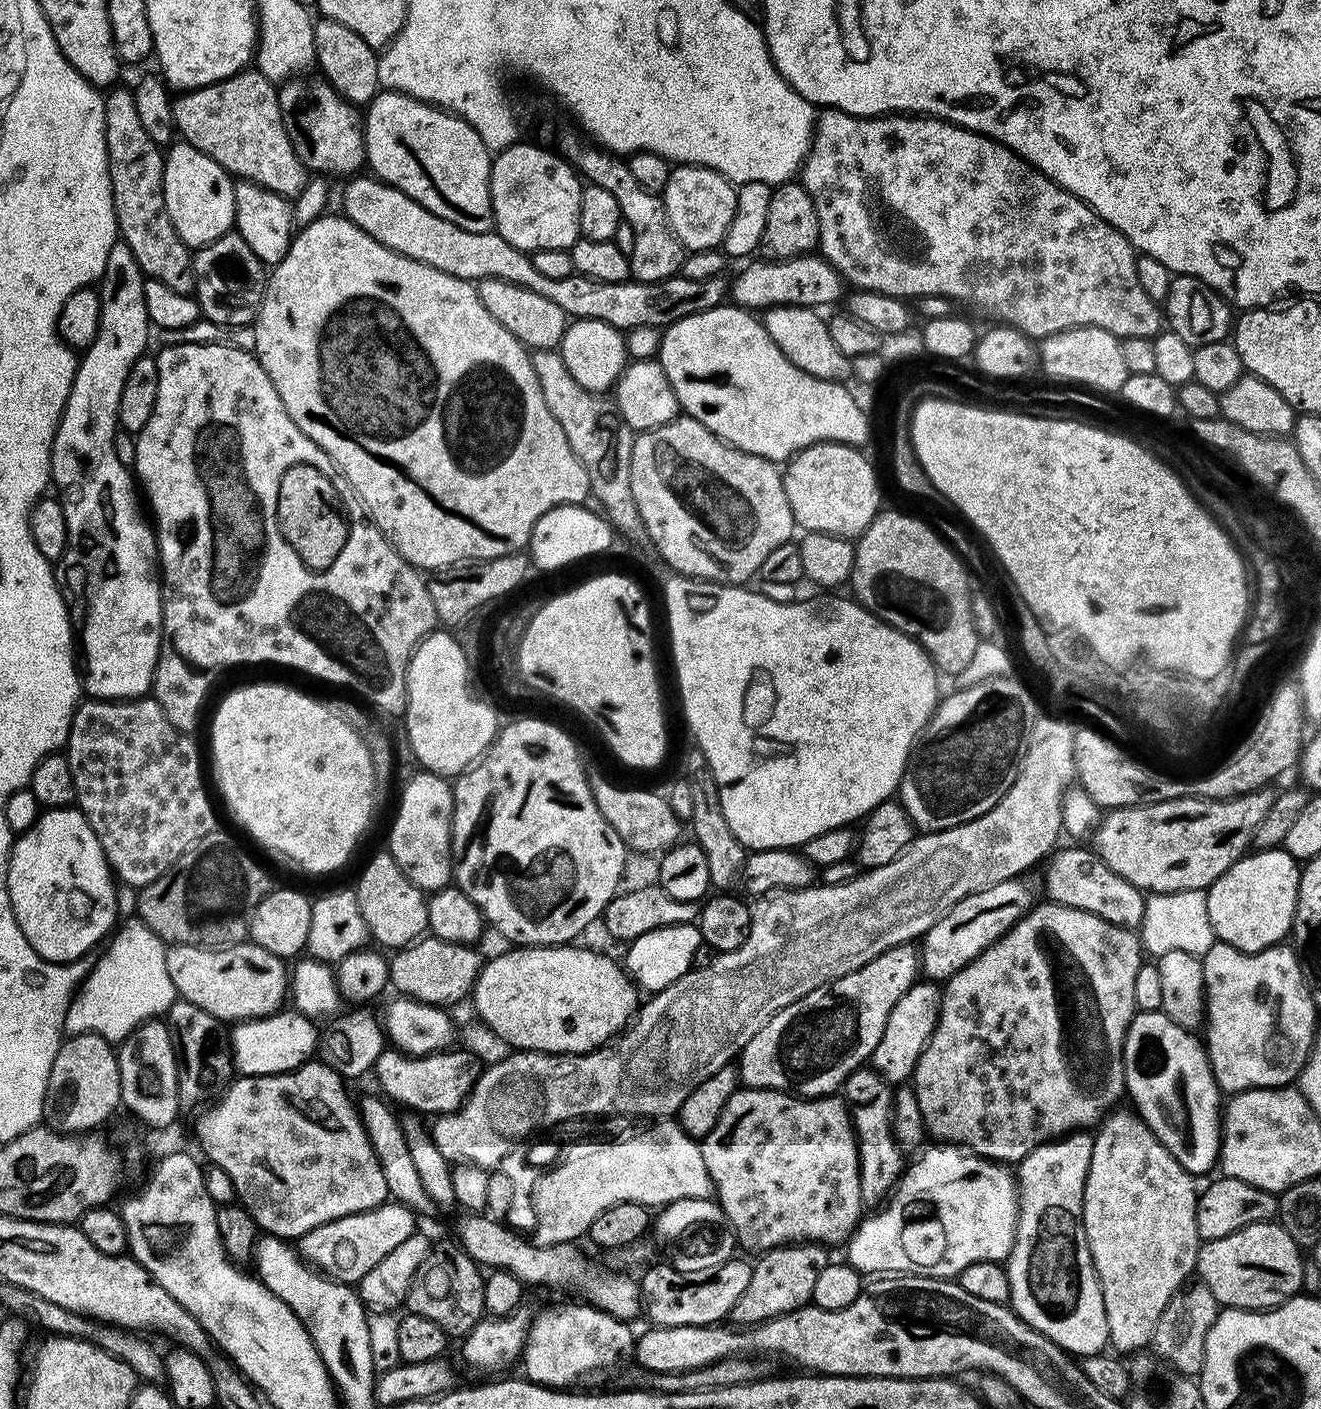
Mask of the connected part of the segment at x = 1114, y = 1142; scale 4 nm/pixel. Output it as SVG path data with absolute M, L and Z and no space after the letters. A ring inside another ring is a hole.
M1113 1110L1100 1121L1094 1132L1094 1154L1090 1154L1090 1170L1086 1174L1086 1186L1084 1187L1084 1201L1082 1202L1082 1218L1084 1219L1084 1229L1086 1230L1086 1238L1090 1246L1090 1254L1092 1261L1096 1267L1096 1273L1100 1279L1100 1289L1102 1290L1102 1298L1106 1306L1106 1322L1108 1323L1108 1343L1114 1349L1120 1352L1128 1352L1127 1354L1136 1354L1141 1350L1147 1349L1152 1342L1154 1334L1154 1326L1158 1326L1158 1318L1162 1318L1162 1310L1166 1310L1166 1306L1170 1302L1170 1298L1185 1287L1188 1275L1196 1272L1196 1259L1200 1253L1200 1245L1202 1243L1198 1234L1198 1222L1196 1221L1196 1198L1198 1195L1198 1187L1194 1181L1193 1173L1185 1170L1181 1164L1174 1158L1174 1154L1170 1154L1170 1150L1166 1150L1166 1146L1162 1146L1162 1142L1152 1133L1148 1123L1144 1121L1135 1111L1120 1112L1121 1110Z

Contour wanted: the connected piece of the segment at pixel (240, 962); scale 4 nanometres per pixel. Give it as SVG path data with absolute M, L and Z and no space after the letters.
M251 942L232 944L228 948L200 948L199 946L190 946L189 944L174 944L166 951L166 970L170 974L170 982L174 982L177 997L186 1002L194 1002L194 1006L199 1006L201 1010L206 1010L206 1014L213 1016L217 1022L224 1022L224 1020L239 1022L242 1020L257 1020L263 1016L275 1016L277 1012L285 1007L286 997L290 992L289 965L281 957L270 954L270 950L262 950L262 946Z

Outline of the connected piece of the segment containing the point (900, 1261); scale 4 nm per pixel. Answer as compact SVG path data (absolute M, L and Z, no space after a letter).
M947 1142L933 1143L933 1148L925 1147L919 1153L920 1157L916 1161L909 1163L904 1171L900 1173L900 1181L896 1187L892 1189L887 1200L883 1205L875 1209L876 1216L865 1215L861 1219L860 1225L856 1227L856 1233L846 1241L846 1249L848 1248L847 1263L851 1264L857 1272L867 1274L867 1272L876 1272L872 1274L907 1274L909 1276L933 1276L939 1280L947 1280L949 1278L959 1277L962 1270L966 1270L966 1266L974 1266L974 1262L982 1262L983 1260L994 1260L997 1262L1007 1261L1010 1250L1014 1246L1014 1238L1016 1237L1016 1215L1020 1212L1020 1198L1018 1195L1018 1184L1012 1176L1007 1172L1003 1163L995 1160L987 1160L984 1156L978 1156L975 1152L959 1145Z

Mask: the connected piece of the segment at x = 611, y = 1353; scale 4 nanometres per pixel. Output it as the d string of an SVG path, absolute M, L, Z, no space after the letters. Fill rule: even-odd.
M587 1302L564 1304L553 1312L544 1312L528 1325L528 1337L524 1343L523 1375L534 1384L543 1384L546 1388L568 1390L583 1376L592 1376L595 1372L604 1372L607 1368L616 1368L634 1352L634 1332L629 1325L594 1308Z

